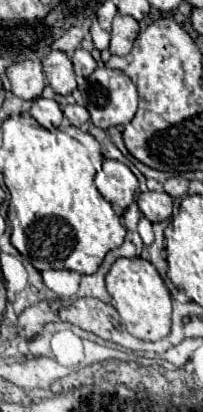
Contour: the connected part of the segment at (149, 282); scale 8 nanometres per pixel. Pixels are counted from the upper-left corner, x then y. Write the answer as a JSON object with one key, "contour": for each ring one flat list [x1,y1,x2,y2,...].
{"contour":[[140,257,118,259,106,275,106,289,114,299,120,323,130,335,144,341,160,341,170,333,170,315,172,315,170,291,150,261,144,261]]}

